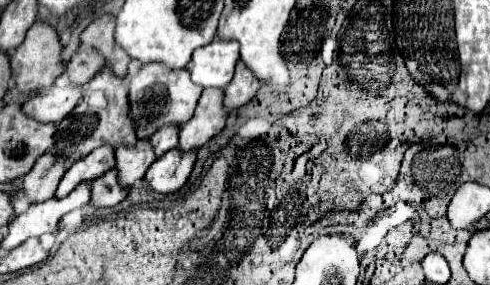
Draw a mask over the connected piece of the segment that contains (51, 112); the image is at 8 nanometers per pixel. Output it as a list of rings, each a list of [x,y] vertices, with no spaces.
[[[72,84],[58,88],[52,86],[48,92],[42,92],[40,96],[32,96],[28,102],[24,102],[24,112],[40,122],[60,122],[64,120],[80,102],[82,88],[76,88]]]

